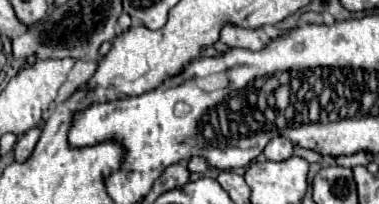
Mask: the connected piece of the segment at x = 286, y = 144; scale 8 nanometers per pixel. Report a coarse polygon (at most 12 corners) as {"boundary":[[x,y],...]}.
{"boundary":[[277,136],[269,140],[263,154],[267,160],[287,160],[293,144]]}

